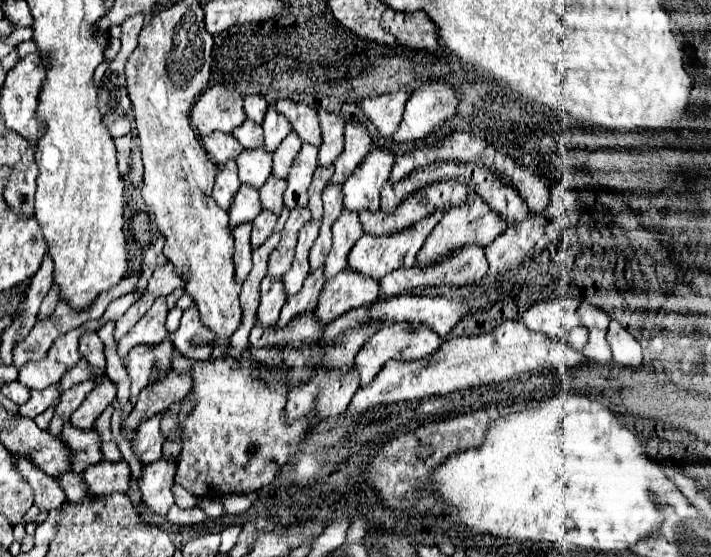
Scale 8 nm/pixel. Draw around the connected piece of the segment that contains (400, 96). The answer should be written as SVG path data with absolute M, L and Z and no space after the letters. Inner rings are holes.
M406 91L398 93L388 93L372 99L362 99L358 103L362 115L368 117L368 121L376 127L376 131L382 137L392 135L392 129L396 129L396 123L400 123L400 115L404 111L404 103L408 101Z

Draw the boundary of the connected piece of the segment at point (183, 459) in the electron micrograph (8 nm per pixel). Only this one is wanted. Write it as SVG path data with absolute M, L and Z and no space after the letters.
M174 353L170 359L168 371L174 371L178 375L188 373L192 377L192 389L188 393L192 395L192 401L194 401L192 411L186 415L184 421L180 421L178 415L184 407L184 399L170 403L170 407L162 413L160 431L166 439L180 437L182 453L178 457L174 481L180 483L194 497L218 499L230 493L252 493L268 485L278 473L280 465L284 465L298 451L298 443L306 437L310 423L300 423L300 419L296 423L284 423L284 405L286 405L288 387L282 381L270 383L260 379L258 367L248 361L248 353L244 353L242 361L236 361L232 357L196 361L180 353Z

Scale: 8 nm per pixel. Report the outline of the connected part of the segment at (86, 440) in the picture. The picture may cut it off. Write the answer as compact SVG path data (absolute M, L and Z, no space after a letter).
M70 423L64 425L60 439L64 441L68 453L70 453L70 469L74 473L84 471L84 467L102 461L100 455L100 435L90 431L80 431L72 427Z

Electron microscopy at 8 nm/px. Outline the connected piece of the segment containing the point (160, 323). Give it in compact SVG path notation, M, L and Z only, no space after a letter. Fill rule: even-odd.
M166 297L156 299L156 303L128 331L128 335L124 335L118 341L118 355L124 359L128 355L128 351L136 345L158 345L158 343L162 343L168 337L168 331L164 327L166 313L168 313Z

